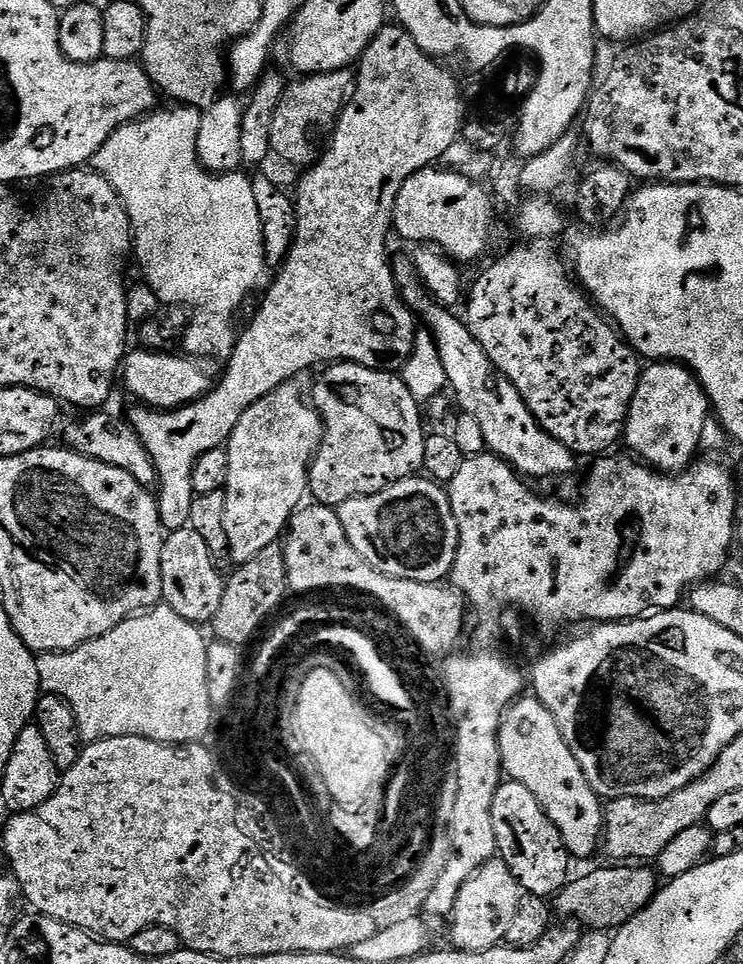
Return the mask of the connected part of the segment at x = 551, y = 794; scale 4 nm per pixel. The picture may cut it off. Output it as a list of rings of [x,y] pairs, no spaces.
[[[534,694],[521,695],[504,713],[500,724],[500,767],[503,775],[514,782],[522,782],[546,810],[550,822],[558,826],[562,842],[566,842],[569,857],[592,856],[602,844],[604,808],[601,797],[586,782],[586,774],[578,766],[578,758],[570,754],[554,714],[542,706]]]

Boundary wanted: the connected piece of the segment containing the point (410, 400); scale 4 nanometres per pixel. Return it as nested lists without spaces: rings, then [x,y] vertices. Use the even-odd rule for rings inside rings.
[[[336,362],[323,369],[310,391],[310,403],[324,422],[324,437],[308,471],[308,491],[318,504],[339,506],[355,496],[378,494],[394,482],[417,475],[423,469],[425,417],[421,401],[410,394],[406,382],[396,372],[379,372],[361,364]]]

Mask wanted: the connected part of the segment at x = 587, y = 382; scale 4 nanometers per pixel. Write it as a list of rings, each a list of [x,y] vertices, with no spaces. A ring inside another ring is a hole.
[[[520,248],[509,256],[498,257],[473,282],[466,304],[467,300],[470,334],[486,350],[490,362],[522,394],[530,414],[546,434],[558,438],[562,446],[580,458],[599,457],[621,443],[634,390],[638,390],[641,357],[550,249]]]

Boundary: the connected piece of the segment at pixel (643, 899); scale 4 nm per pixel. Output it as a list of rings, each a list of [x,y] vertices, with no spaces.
[[[620,862],[612,867],[616,868],[596,868],[577,880],[576,877],[569,879],[554,897],[555,915],[571,918],[588,930],[615,930],[630,922],[630,918],[637,916],[656,897],[658,876],[648,866],[629,866]]]

